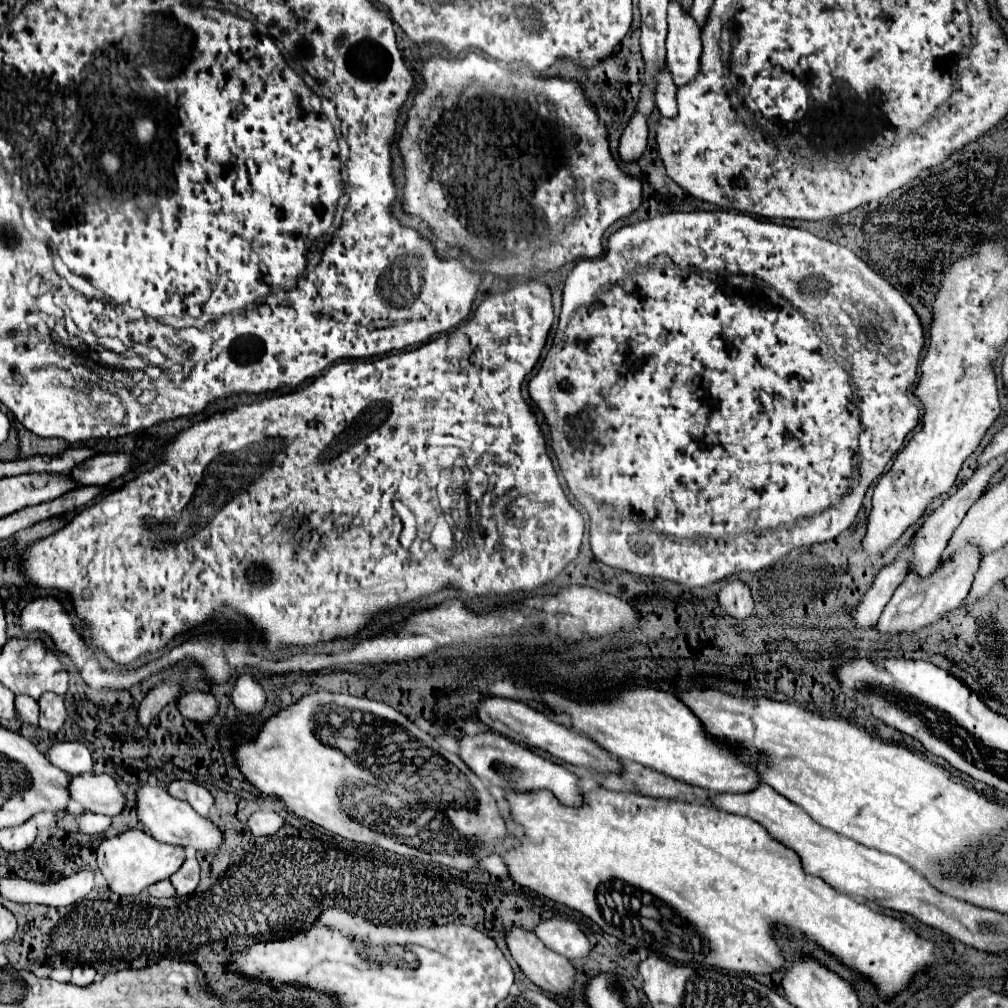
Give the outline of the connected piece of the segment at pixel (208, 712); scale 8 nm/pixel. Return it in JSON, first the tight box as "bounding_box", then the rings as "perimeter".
{"bounding_box":[179,692,217,722],"perimeter":[[[187,692],[179,698],[179,712],[191,722],[211,722],[211,716],[215,716],[217,710],[217,700],[207,692]]]}

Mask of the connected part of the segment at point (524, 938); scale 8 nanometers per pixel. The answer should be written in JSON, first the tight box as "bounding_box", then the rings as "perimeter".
{"bounding_box":[507,928,577,996],"perimeter":[[[511,928],[511,930],[507,930],[507,946],[509,946],[511,956],[515,958],[515,962],[523,970],[523,974],[535,986],[539,986],[543,992],[549,992],[549,994],[571,996],[573,986],[575,986],[575,974],[577,974],[577,970],[575,970],[575,966],[567,958],[559,956],[557,952],[551,952],[533,932],[527,932],[523,928]]]}

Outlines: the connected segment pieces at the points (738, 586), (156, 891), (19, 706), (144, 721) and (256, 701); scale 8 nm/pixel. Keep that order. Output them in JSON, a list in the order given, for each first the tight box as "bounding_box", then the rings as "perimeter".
[{"bounding_box":[719,582,753,624],"perimeter":[[[729,582],[719,592],[719,606],[731,618],[735,618],[737,624],[741,624],[753,614],[753,598],[749,594],[749,588],[743,582]]]},{"bounding_box":[147,880,176,898],"perimeter":[[[169,880],[157,882],[157,884],[149,886],[147,890],[149,890],[149,894],[155,896],[155,898],[173,898],[173,896],[176,895],[175,888],[173,888],[173,884],[171,884]]]},{"bounding_box":[15,696,37,726],"perimeter":[[[15,696],[15,712],[17,712],[17,720],[21,724],[29,724],[29,726],[37,726],[37,702],[31,700],[29,696]]]},{"bounding_box":[137,684,181,730],"perimeter":[[[163,684],[163,686],[151,690],[139,706],[139,712],[137,712],[139,726],[147,730],[151,726],[151,722],[155,720],[155,716],[163,710],[163,706],[171,700],[177,700],[179,694],[181,694],[181,688],[175,684]]]},{"bounding_box":[233,676,265,716],"perimeter":[[[241,676],[237,684],[233,686],[233,706],[247,716],[255,716],[263,710],[265,706],[265,692],[261,684],[253,682],[249,676]]]}]

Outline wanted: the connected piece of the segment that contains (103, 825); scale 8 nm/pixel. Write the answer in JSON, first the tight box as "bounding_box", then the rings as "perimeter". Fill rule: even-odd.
{"bounding_box":[79,814,111,834],"perimeter":[[[85,814],[79,818],[79,828],[87,834],[103,834],[111,828],[111,818],[101,814]]]}

